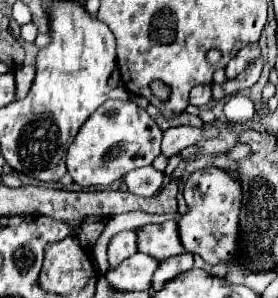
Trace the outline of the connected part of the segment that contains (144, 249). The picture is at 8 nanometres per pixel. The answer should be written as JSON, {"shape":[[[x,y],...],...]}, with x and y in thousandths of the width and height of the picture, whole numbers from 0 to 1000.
{"shape":[[[594,742],[579,755],[522,755],[493,768],[493,842],[543,856],[565,876],[651,856],[665,836],[658,822],[644,822],[629,742]]]}

